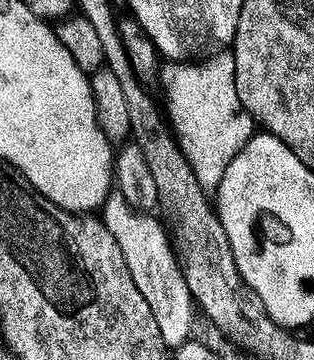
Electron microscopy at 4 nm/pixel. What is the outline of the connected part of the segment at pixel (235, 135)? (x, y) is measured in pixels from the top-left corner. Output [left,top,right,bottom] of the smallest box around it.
[159,52,255,190]

